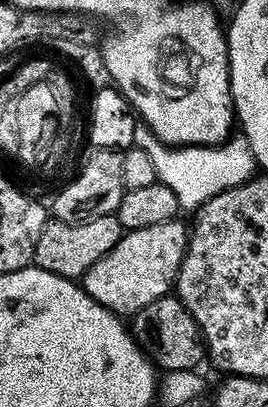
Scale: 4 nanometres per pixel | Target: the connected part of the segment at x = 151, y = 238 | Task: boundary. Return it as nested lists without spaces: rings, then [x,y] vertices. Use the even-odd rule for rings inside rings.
[[[183,220],[158,223],[154,227],[130,229],[118,239],[118,243],[94,267],[84,272],[82,287],[90,299],[94,299],[102,307],[116,314],[121,319],[131,318],[142,307],[154,303],[154,299],[162,299],[173,292],[176,276],[184,253],[188,249],[190,232]]]

